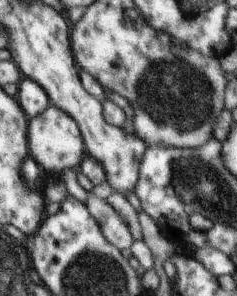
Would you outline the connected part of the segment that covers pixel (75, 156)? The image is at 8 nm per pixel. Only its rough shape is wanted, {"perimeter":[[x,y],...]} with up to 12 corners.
{"perimeter":[[50,103],[28,119],[32,158],[49,176],[77,170],[76,121]]}

